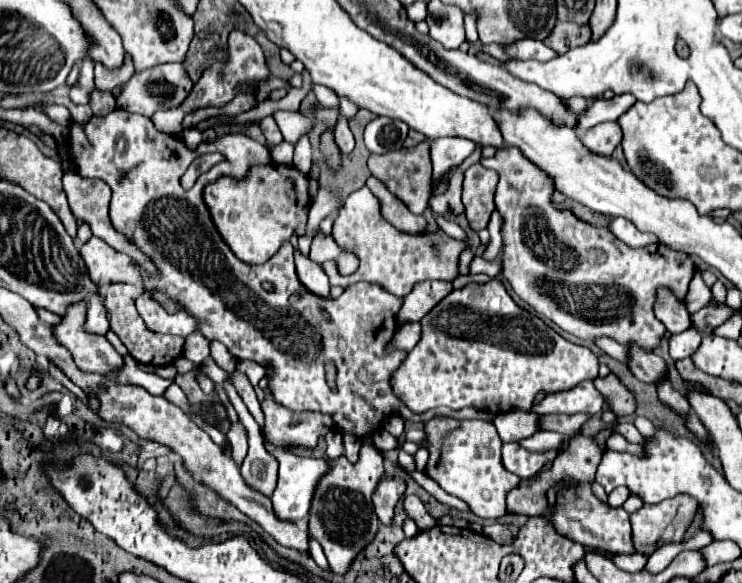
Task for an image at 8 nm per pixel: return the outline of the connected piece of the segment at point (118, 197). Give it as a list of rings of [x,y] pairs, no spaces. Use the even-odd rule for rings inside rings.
[[[116,110],[104,118],[94,116],[86,126],[72,124],[70,156],[74,158],[76,172],[84,178],[100,178],[112,188],[112,226],[160,270],[160,274],[150,274],[138,266],[144,292],[136,298],[136,308],[148,328],[182,338],[198,330],[206,340],[222,342],[234,358],[254,360],[266,370],[268,390],[280,406],[292,412],[328,414],[336,432],[352,432],[360,440],[372,436],[386,416],[394,414],[422,424],[439,415],[492,422],[495,414],[474,407],[456,412],[442,406],[416,414],[394,398],[388,380],[392,368],[400,364],[400,352],[384,356],[384,344],[394,334],[394,316],[402,298],[382,292],[376,284],[352,284],[336,300],[332,296],[310,294],[298,280],[290,242],[284,242],[264,264],[246,264],[234,256],[218,228],[214,228],[202,194],[218,176],[246,178],[254,166],[260,166],[260,150],[268,148],[248,136],[232,134],[220,136],[214,142],[202,142],[192,152],[172,134],[158,132],[152,120]],[[208,152],[224,154],[226,162],[212,166],[206,174],[198,176],[190,190],[184,190],[180,178],[198,156]],[[262,282],[272,282],[274,290],[264,290]],[[154,292],[168,294],[176,304],[176,312],[166,312],[152,296]],[[294,292],[300,292],[302,298],[290,304],[288,298]],[[320,308],[330,314],[332,322],[320,316]],[[328,360],[332,360],[338,370],[336,390],[326,382],[324,364]]]

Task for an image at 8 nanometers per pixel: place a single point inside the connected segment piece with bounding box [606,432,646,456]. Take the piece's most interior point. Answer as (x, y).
(615, 441)

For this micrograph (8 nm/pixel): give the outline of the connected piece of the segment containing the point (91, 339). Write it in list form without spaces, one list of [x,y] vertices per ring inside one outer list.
[[[86,300],[74,302],[66,308],[66,314],[58,324],[50,326],[56,342],[64,346],[80,370],[90,372],[108,372],[122,364],[122,356],[106,340],[106,336],[90,334],[84,330],[86,324]]]

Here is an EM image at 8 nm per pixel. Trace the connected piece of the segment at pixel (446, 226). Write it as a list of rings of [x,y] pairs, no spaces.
[[[432,212],[432,215],[438,226],[440,226],[447,235],[457,240],[466,240],[466,233],[454,221],[447,219],[445,216],[438,216],[437,214],[434,214],[434,212]]]

